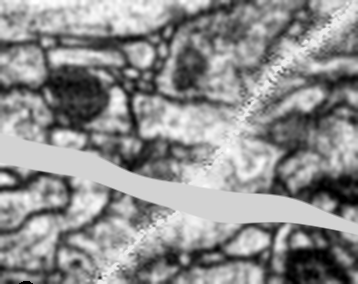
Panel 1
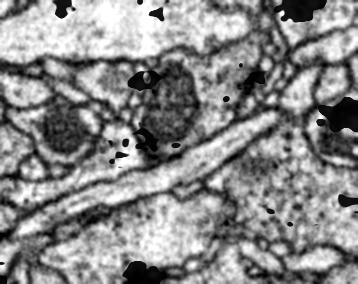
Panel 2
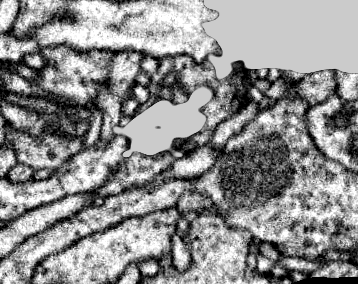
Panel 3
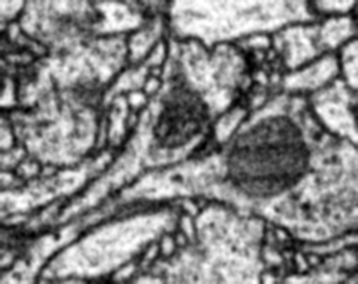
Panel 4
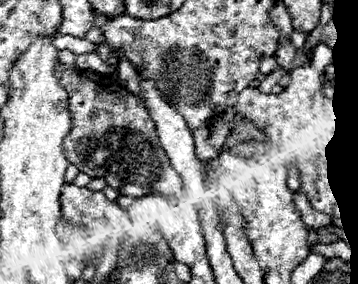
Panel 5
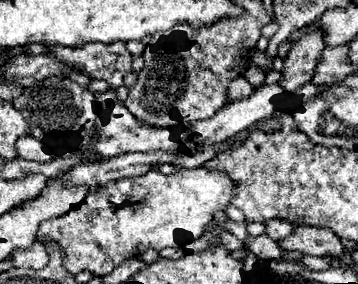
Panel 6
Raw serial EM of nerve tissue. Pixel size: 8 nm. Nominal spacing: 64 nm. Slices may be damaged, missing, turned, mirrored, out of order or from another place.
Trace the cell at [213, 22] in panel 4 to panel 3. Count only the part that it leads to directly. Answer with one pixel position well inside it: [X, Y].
[181, 21]

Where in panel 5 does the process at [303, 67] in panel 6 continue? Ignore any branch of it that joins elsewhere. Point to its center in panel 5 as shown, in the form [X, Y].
[201, 58]

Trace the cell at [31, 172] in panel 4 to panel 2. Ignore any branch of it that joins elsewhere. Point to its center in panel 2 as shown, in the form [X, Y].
[33, 169]

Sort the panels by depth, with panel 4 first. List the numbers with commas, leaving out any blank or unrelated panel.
4, 3, 5, 2, 6, 1

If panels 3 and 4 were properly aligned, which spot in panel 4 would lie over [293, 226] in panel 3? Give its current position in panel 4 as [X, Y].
[307, 209]

